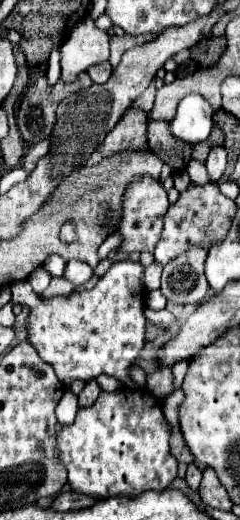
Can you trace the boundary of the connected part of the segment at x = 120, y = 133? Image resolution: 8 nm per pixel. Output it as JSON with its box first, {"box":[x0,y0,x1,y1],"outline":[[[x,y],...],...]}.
{"box":[86,107,148,165],"outline":[[[130,107],[124,117],[118,121],[118,125],[106,135],[104,143],[90,155],[86,165],[94,165],[102,161],[104,157],[110,157],[112,153],[124,151],[124,149],[144,149],[146,147],[146,123],[148,117],[142,109]]]}

